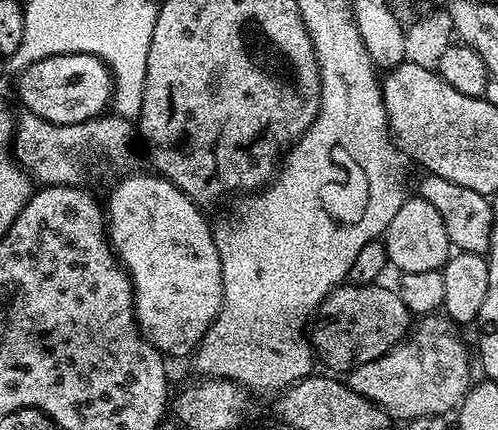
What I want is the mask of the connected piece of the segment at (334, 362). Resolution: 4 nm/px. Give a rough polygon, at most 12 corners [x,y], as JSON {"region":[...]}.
{"region":[[343,282],[312,313],[312,352],[346,374],[402,343],[393,287]]}

